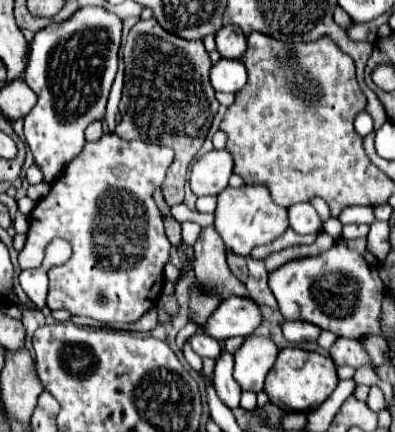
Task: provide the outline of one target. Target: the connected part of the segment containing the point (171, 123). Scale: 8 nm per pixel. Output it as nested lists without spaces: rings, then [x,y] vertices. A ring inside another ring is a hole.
[[[155,19],[149,21],[139,21],[127,37],[127,43],[123,47],[123,61],[125,61],[125,87],[123,87],[123,97],[119,111],[123,115],[121,123],[117,125],[115,133],[121,139],[141,139],[147,143],[159,143],[159,145],[171,145],[175,149],[175,161],[171,163],[167,177],[161,185],[163,197],[167,205],[177,205],[183,203],[183,187],[185,187],[185,177],[189,163],[201,149],[207,131],[213,123],[213,117],[217,115],[219,101],[215,99],[215,91],[209,83],[209,69],[211,69],[211,59],[203,47],[203,41],[183,41],[175,37],[173,33],[167,33]]]

